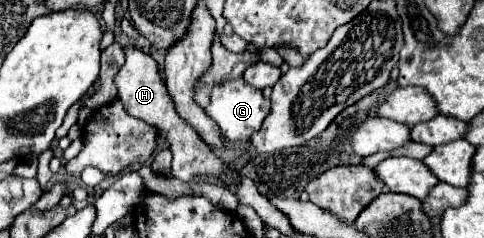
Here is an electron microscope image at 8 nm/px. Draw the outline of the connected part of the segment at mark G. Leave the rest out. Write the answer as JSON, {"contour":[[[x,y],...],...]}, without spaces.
{"contour":[[[233,78],[213,86],[209,98],[211,102],[205,108],[205,114],[219,126],[221,134],[233,142],[249,142],[249,138],[261,128],[265,116],[269,114],[269,100],[259,88],[253,88],[243,78]]]}

